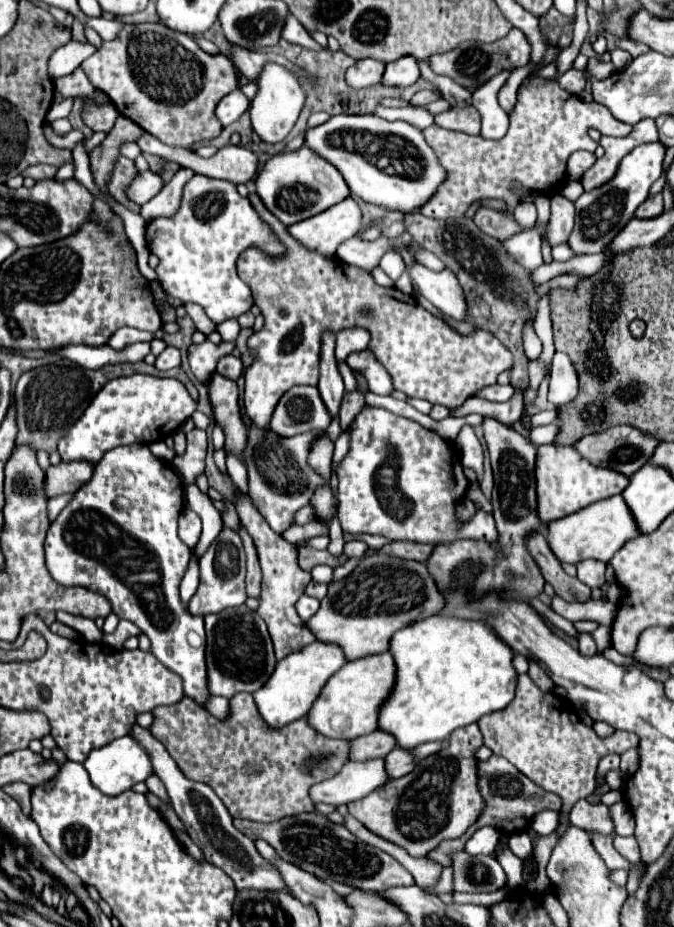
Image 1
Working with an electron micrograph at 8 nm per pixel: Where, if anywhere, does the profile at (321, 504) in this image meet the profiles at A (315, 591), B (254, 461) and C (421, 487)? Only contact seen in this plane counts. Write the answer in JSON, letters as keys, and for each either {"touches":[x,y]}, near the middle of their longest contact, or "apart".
{"A":"apart","B":{"touches":[316,491]},"C":{"touches":[337,504]}}

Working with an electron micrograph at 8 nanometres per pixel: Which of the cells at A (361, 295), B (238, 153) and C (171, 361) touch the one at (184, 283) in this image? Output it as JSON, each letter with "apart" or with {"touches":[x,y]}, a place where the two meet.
{"A":{"touches":[259,249]},"B":{"touches":[217,179]},"C":"apart"}

